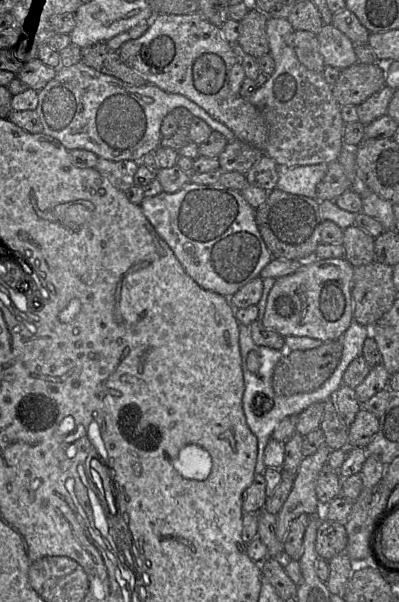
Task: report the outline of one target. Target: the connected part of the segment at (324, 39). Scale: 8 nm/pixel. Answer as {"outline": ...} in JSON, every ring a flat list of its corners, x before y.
{"outline":[[324,24,317,38,325,66,342,70,358,62,354,43,333,24]]}

